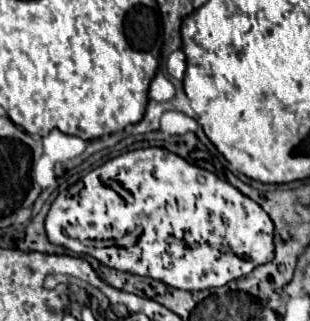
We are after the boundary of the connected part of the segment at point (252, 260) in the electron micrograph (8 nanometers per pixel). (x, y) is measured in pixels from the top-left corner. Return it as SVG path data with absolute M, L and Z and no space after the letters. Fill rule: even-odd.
M164 148L128 152L86 174L84 188L76 196L68 198L58 194L46 214L46 236L52 244L64 246L76 254L90 254L108 268L148 276L188 292L218 288L248 276L254 268L268 264L274 256L272 220L254 200L244 196L226 180L220 180L216 174L186 162ZM108 178L118 180L134 196L136 204L122 200L122 196L104 182Z

